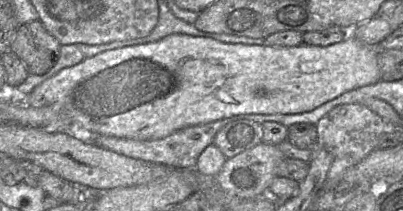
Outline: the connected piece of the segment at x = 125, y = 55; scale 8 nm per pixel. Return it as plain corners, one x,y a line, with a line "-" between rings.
171,34
155,42
116,48
84,58
80,63
62,69
56,75
36,86
22,102
35,108
50,106
56,109
61,116
64,115
71,119
71,125
78,125
79,129
86,129
96,135
149,141
164,138
185,127
206,124
242,114
299,114
312,111
344,93
381,81
378,66
379,52
378,46
364,44
352,35
349,35
339,43
329,46
311,46
301,43
295,47
271,47
265,45
229,44
203,36
194,37
185,34

